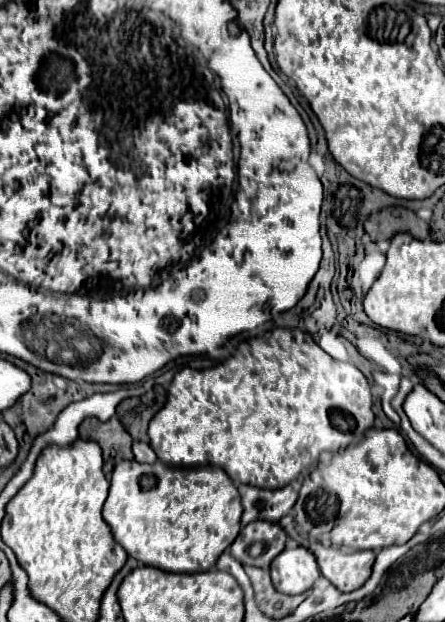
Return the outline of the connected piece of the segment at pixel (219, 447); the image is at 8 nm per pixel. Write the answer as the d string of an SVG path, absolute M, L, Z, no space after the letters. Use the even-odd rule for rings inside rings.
M276 327L272 330L256 336L256 338L247 338L242 340L232 358L219 362L215 366L205 369L183 368L174 376L172 386L168 390L168 400L162 410L156 412L156 416L150 422L148 436L150 436L150 446L156 452L156 456L168 464L168 466L218 466L222 468L236 484L254 484L254 486L286 486L288 482L296 480L296 476L302 472L302 468L310 466L320 452L330 450L342 450L362 438L362 434L374 426L374 412L372 412L372 392L368 386L366 376L350 362L342 362L326 354L310 334L302 332L297 328Z

